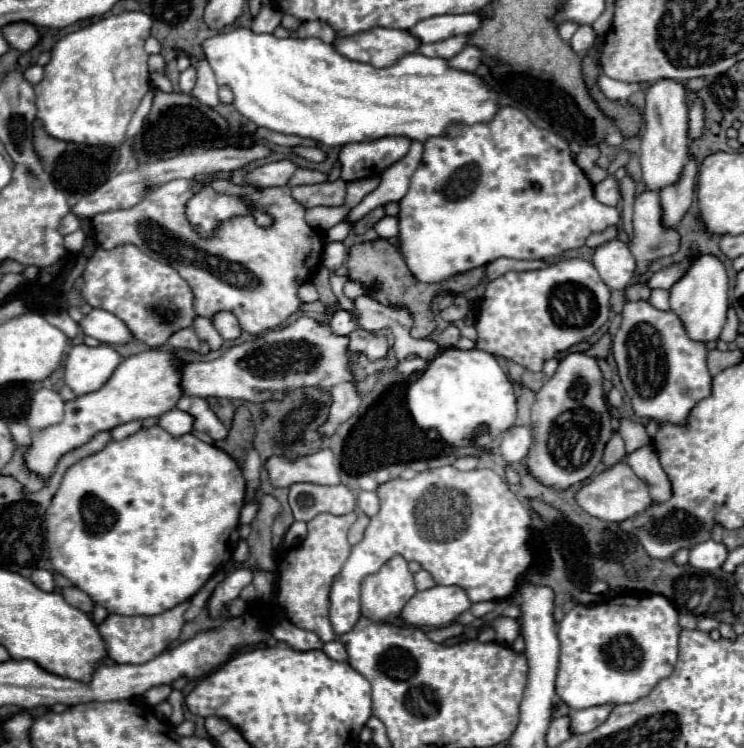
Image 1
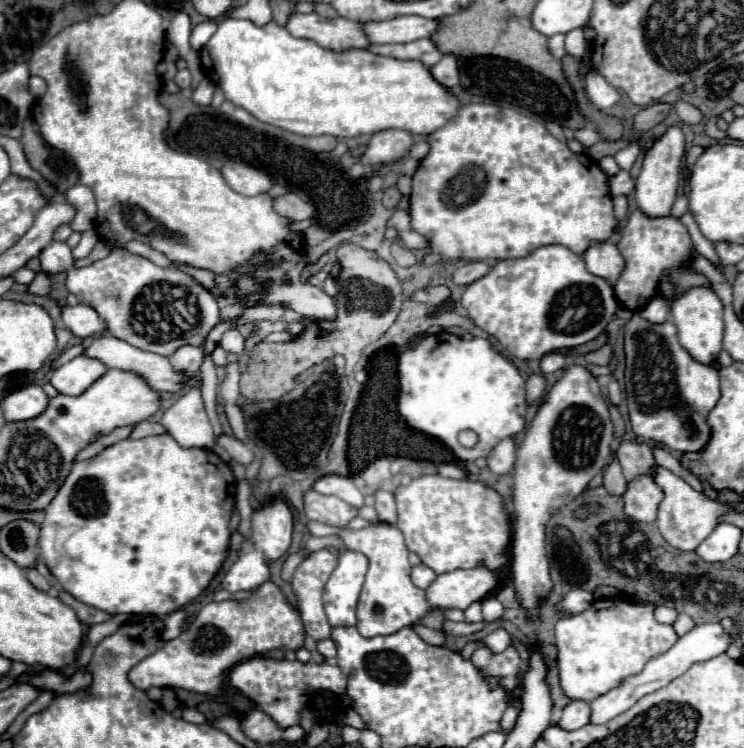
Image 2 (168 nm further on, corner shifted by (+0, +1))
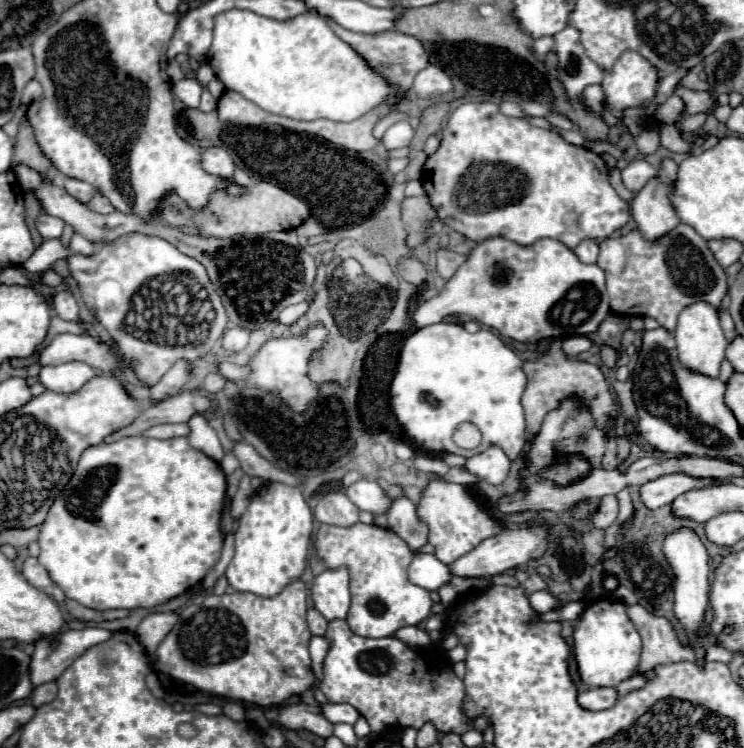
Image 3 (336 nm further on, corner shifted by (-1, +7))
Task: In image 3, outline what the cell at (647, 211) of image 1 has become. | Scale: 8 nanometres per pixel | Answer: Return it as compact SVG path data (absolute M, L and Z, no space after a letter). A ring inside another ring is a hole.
M683 222L657 242L649 242L641 238L639 230L631 230L625 236L603 240L599 248L601 254L597 266L603 268L607 276L607 292L615 314L651 316L663 328L673 332L677 316L685 306L705 300L719 308L721 298L727 292L725 268L711 256L705 238Z

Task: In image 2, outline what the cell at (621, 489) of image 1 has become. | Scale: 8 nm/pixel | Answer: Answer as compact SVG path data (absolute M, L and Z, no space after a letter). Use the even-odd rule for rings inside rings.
M638 476L628 484L624 494L624 512L640 522L654 522L664 490L650 476Z

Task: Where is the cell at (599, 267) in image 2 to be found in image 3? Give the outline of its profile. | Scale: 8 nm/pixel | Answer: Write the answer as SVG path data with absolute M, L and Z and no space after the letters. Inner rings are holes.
M583 240L577 248L575 254L579 256L581 262L585 264L595 264L597 262L597 254L599 254L599 244L595 240Z

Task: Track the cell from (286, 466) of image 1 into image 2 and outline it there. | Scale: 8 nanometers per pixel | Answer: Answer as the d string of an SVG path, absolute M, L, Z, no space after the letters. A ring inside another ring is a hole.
M324 476L320 480L316 480L314 490L318 494L332 494L338 496L340 500L348 502L354 508L362 508L364 506L364 494L356 488L356 484L352 482L352 478L348 476Z

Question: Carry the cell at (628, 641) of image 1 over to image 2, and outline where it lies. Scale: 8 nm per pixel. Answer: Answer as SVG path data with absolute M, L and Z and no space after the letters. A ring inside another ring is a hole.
M608 598L608 600L596 600L588 610L584 610L582 614L576 614L576 616L564 616L558 620L556 624L556 646L558 646L558 670L560 670L560 684L562 684L562 690L566 692L566 696L570 696L572 700L594 700L602 694L606 694L608 690L612 690L616 684L620 684L626 676L632 676L636 672L640 672L644 668L644 664L652 658L652 656L658 656L660 652L666 652L668 648L672 648L672 644L678 640L676 632L672 626L668 624L658 624L654 620L654 606L648 604L648 606L640 606L640 604L634 604L634 602L628 602L628 600L620 600L620 598Z

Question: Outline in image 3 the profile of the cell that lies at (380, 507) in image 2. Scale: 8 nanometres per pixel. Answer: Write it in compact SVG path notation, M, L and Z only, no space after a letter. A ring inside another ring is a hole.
M393 498L389 510L387 510L387 528L391 528L395 534L399 534L411 550L419 550L427 542L427 526L417 520L415 504L405 498Z

